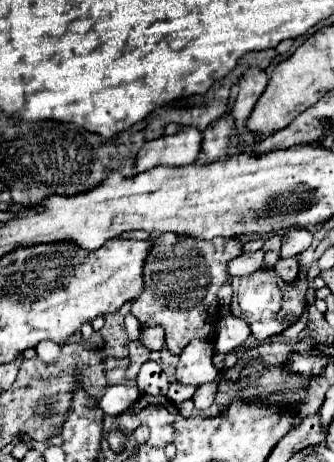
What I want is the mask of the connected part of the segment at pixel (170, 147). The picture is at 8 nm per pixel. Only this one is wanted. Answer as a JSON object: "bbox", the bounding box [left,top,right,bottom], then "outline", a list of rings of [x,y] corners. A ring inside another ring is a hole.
{"bbox":[135,128,201,172],"outline":[[[181,128],[175,136],[161,136],[147,142],[139,154],[135,168],[145,172],[155,166],[187,166],[197,160],[201,150],[201,132],[197,128]]]}

